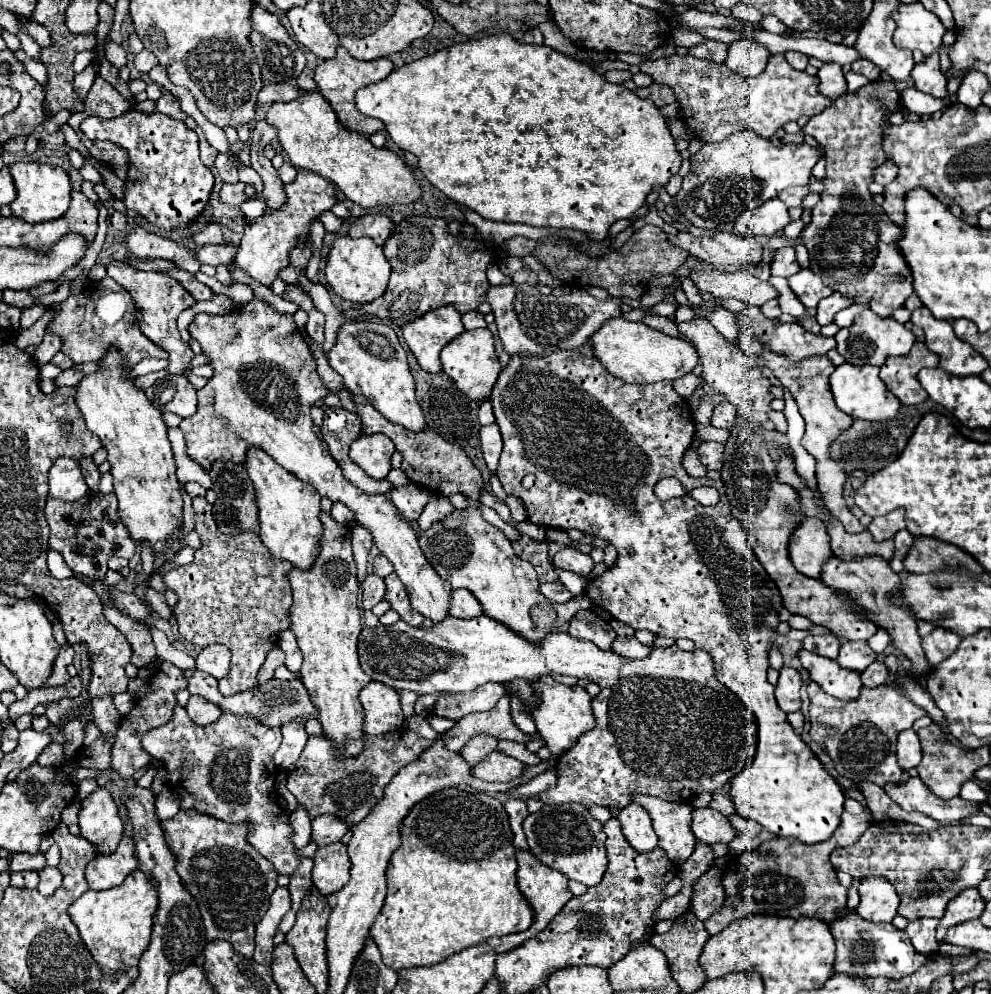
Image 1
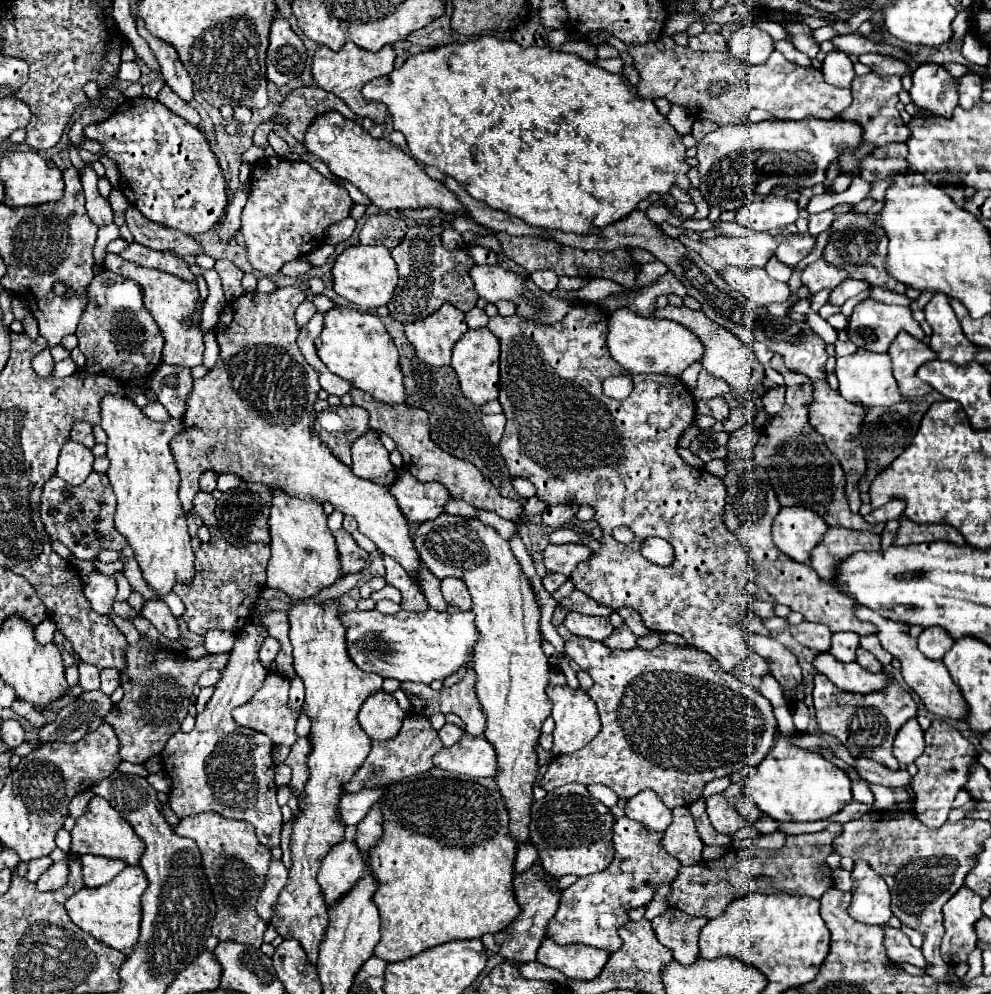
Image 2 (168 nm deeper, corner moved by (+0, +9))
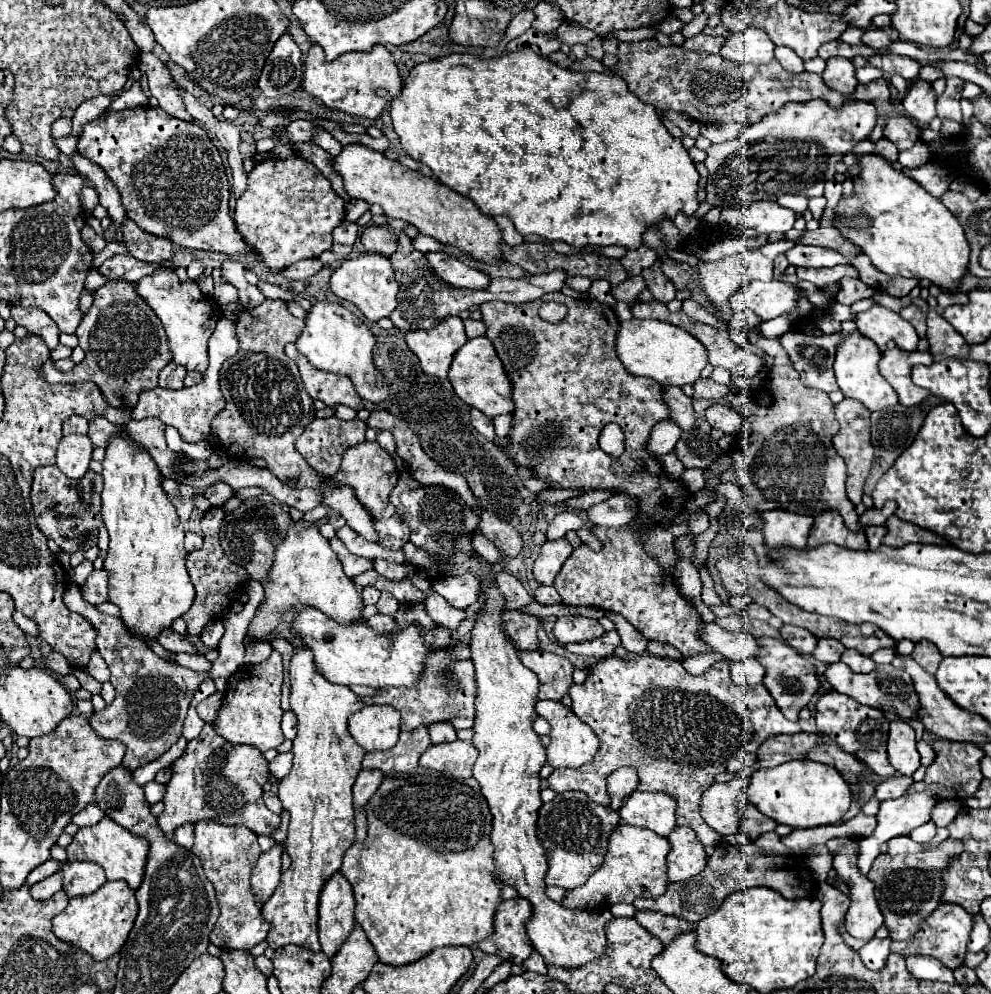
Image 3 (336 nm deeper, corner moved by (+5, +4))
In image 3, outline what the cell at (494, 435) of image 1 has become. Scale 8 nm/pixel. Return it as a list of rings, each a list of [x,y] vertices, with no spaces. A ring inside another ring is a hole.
[[[471,410],[471,424],[475,426],[475,430],[479,434],[483,434],[487,440],[493,440],[495,438],[495,426],[493,426],[493,420],[487,418],[483,412],[479,410]]]

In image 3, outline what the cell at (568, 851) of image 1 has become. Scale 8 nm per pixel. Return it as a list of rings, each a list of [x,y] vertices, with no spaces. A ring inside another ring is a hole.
[[[569,790],[557,794],[551,802],[543,804],[537,818],[537,838],[547,850],[549,870],[545,882],[561,888],[577,888],[587,882],[587,878],[601,866],[607,852],[607,838],[619,824],[619,814],[607,806],[583,802],[587,798],[583,792]]]

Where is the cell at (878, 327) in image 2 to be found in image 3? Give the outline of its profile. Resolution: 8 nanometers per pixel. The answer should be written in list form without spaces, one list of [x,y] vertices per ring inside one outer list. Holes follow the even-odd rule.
[[[873,306],[867,312],[857,314],[857,330],[865,334],[865,338],[871,338],[879,350],[883,352],[889,340],[895,340],[895,344],[901,350],[917,350],[919,336],[915,328],[903,320],[897,312],[891,312],[883,306]]]

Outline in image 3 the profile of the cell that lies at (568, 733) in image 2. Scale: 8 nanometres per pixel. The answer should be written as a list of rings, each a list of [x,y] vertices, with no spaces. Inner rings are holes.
[[[539,700],[535,706],[537,714],[547,718],[547,722],[551,724],[551,744],[547,746],[547,762],[553,768],[579,768],[581,764],[587,764],[589,760],[593,760],[595,752],[599,750],[599,740],[593,734],[593,730],[589,730],[589,726],[585,726],[573,712],[571,708],[567,708],[561,702],[555,700]]]

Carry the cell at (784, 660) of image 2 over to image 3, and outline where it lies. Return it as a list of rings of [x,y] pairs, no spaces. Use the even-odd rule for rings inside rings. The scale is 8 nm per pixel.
[[[705,624],[701,628],[701,638],[729,660],[743,660],[743,656],[757,660],[757,652],[761,650],[761,644],[755,636],[747,632],[729,632],[717,624]]]

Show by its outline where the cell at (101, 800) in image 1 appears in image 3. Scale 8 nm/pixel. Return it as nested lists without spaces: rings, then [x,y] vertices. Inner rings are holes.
[[[105,816],[95,826],[79,828],[79,832],[73,836],[73,842],[65,850],[67,850],[69,862],[75,862],[75,860],[97,862],[103,866],[107,880],[125,880],[131,888],[137,890],[137,886],[143,880],[143,868],[145,868],[145,860],[149,852],[149,842],[145,838],[133,836],[129,830],[117,826],[117,822]]]

